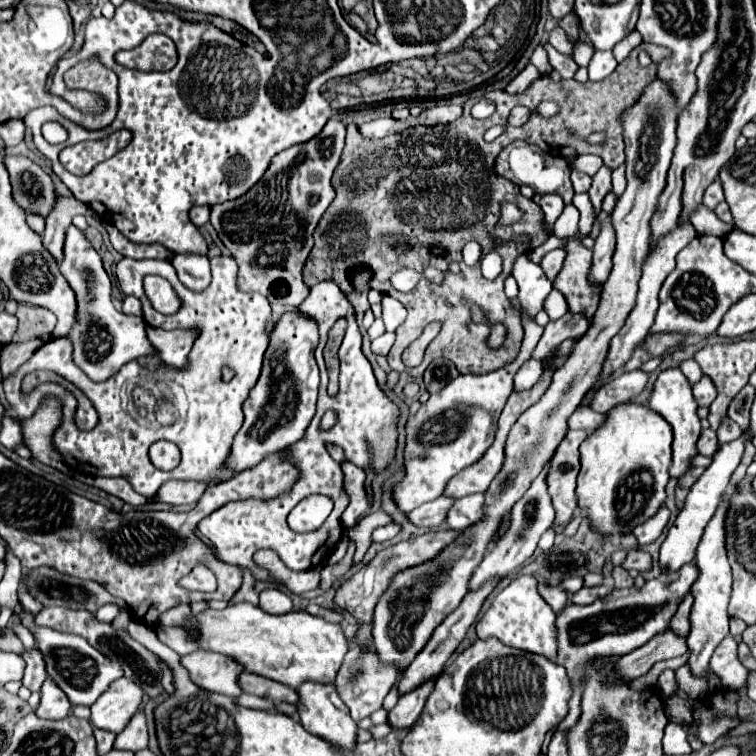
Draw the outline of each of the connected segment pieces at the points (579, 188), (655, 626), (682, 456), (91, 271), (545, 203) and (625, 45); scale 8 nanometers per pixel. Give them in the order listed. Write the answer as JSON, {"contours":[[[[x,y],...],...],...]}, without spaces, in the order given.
{"contours":[[[[571,171],[571,181],[573,181],[573,189],[575,193],[585,193],[591,187],[591,177],[579,171]]],[[[685,565],[673,575],[659,575],[647,581],[641,589],[613,589],[607,597],[589,605],[567,605],[557,613],[557,657],[555,663],[567,669],[571,685],[579,683],[583,671],[595,659],[615,655],[619,651],[633,651],[645,645],[653,635],[669,627],[677,605],[689,593],[699,571],[693,565]]],[[[671,367],[671,369],[665,369],[659,373],[655,385],[653,385],[653,391],[651,391],[651,397],[649,397],[649,407],[657,413],[661,413],[669,425],[673,427],[673,463],[671,463],[671,477],[681,477],[687,469],[689,469],[689,459],[693,455],[697,455],[697,439],[699,439],[699,433],[701,433],[701,423],[699,423],[699,417],[697,417],[697,401],[691,393],[691,385],[687,381],[687,377],[681,373],[679,367]]],[[[69,225],[65,233],[65,259],[61,263],[61,273],[69,281],[77,297],[77,321],[67,333],[73,343],[75,365],[83,369],[93,381],[105,381],[121,369],[121,365],[149,355],[159,355],[145,335],[145,319],[119,313],[111,303],[111,281],[103,269],[99,253],[87,241],[85,233],[75,225]]],[[[535,195],[533,201],[543,209],[543,215],[545,215],[543,217],[543,225],[547,229],[547,233],[551,235],[553,233],[553,225],[557,221],[557,217],[561,215],[563,207],[565,207],[563,199],[559,195]]],[[[633,31],[633,33],[629,33],[629,37],[625,37],[625,39],[621,39],[615,47],[613,47],[613,55],[615,55],[615,59],[621,63],[623,59],[627,59],[627,55],[637,47],[637,45],[641,45],[641,35],[637,33],[637,31]]]]}

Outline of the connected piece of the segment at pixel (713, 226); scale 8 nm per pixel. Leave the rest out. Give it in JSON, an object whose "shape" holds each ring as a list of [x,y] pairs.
{"shape":[[[699,205],[695,211],[693,211],[693,215],[691,215],[691,223],[699,229],[699,233],[709,233],[709,235],[719,235],[719,237],[725,237],[731,229],[733,229],[733,225],[729,225],[729,223],[723,223],[717,215],[715,215],[715,211],[711,211],[711,209],[707,209],[705,205]]]}

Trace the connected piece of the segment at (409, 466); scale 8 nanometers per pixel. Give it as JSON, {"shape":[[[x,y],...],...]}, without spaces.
{"shape":[[[517,299],[509,301],[521,313],[521,323],[525,329],[519,357],[503,369],[487,375],[459,375],[443,391],[431,395],[429,401],[421,405],[421,409],[405,423],[405,475],[399,483],[393,485],[393,501],[399,511],[409,513],[415,507],[439,497],[453,475],[479,461],[491,447],[497,417],[513,393],[513,377],[517,369],[531,357],[531,351],[543,335],[543,327],[537,325],[533,317],[527,317],[523,313],[521,303]]]}

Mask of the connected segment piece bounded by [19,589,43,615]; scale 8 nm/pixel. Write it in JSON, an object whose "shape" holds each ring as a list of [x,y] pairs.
{"shape":[[[25,589],[23,591],[19,591],[19,601],[21,601],[21,605],[27,609],[27,611],[31,611],[33,615],[37,615],[41,609],[43,609],[43,605],[39,605]]]}

